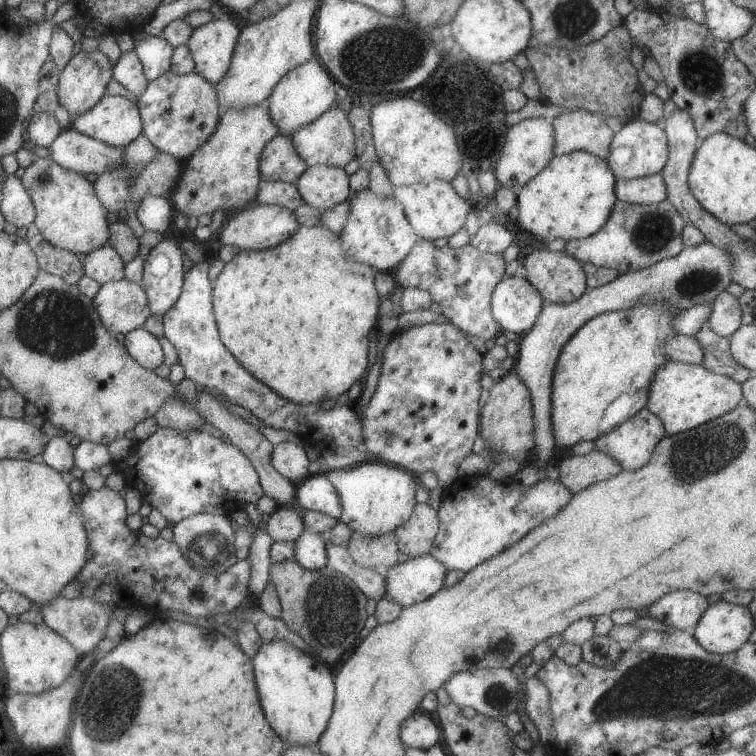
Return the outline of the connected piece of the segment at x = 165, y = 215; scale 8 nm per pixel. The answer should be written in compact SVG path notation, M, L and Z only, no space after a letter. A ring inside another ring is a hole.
M146 196L137 210L137 217L146 231L165 234L170 228L170 223L176 216L173 203L170 198L160 196Z

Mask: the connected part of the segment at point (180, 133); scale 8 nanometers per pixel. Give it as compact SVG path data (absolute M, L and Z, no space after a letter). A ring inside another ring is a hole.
M169 71L150 81L136 104L143 123L143 133L150 139L152 146L183 163L212 136L221 118L214 84L197 71L184 75Z

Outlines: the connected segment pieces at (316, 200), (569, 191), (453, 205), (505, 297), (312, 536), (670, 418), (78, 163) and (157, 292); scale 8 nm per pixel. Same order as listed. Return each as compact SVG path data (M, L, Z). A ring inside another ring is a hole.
M315 165L295 183L305 203L324 211L349 199L352 194L344 167Z
M586 151L554 156L540 174L516 191L520 210L516 220L520 227L539 239L563 238L570 241L588 238L604 227L618 202L616 182L606 159Z
M430 180L417 184L395 188L394 197L396 202L404 208L404 216L412 230L416 232L416 239L435 241L439 238L449 238L465 227L468 213L473 211L469 201L462 200L451 186L451 182L444 180Z
M515 276L503 279L491 297L492 316L502 333L528 333L544 306L540 292L526 278Z
M305 529L295 541L295 560L306 570L321 570L328 566L327 536Z
M669 360L656 370L646 407L664 424L666 436L697 428L744 403L741 385L728 376L714 374L703 365Z
M66 128L48 150L52 162L84 176L104 174L118 164L125 164L123 149L108 146L71 128Z
M170 236L150 250L140 286L146 292L151 314L163 316L180 298L186 276L184 260L182 247Z

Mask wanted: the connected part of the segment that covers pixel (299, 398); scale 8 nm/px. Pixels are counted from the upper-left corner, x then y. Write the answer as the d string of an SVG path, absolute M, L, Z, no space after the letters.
M323 225L321 226L312 226L311 228L307 228L306 226L300 226L292 236L288 238L285 242L278 244L275 248L268 248L267 250L262 251L240 251L239 254L236 254L230 262L226 263L222 273L218 276L218 278L212 282L213 283L213 310L214 316L217 323L217 328L220 334L220 339L228 351L238 360L239 364L244 366L245 370L248 370L252 376L254 376L257 380L260 380L263 384L266 384L268 388L270 388L273 392L280 394L285 400L290 400L291 402L296 402L296 404L311 404L316 402L324 402L327 401L329 398L339 398L345 392L349 392L352 385L355 382L363 381L362 377L368 372L367 368L369 367L370 362L370 332L372 330L378 330L379 322L380 322L380 306L382 303L382 299L378 296L378 292L376 291L375 286L375 275L376 271L372 269L370 266L367 266L363 263L353 262L350 261L346 256L343 256L342 246L340 242L339 235L328 228L325 228Z

